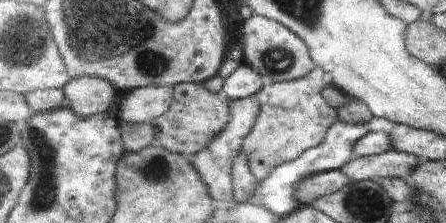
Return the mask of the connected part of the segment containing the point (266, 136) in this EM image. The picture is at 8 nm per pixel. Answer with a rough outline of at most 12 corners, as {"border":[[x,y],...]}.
{"border":[[330,74],[267,83],[243,151],[261,181],[341,121]]}

